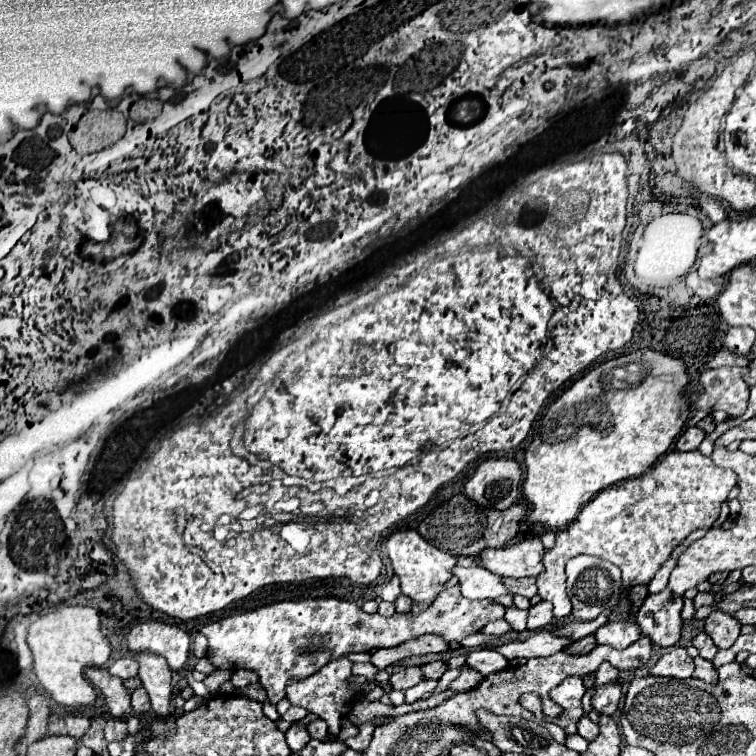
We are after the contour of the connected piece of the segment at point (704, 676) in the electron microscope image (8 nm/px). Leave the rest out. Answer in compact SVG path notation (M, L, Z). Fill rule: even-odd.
M694 658L694 664L696 664L696 670L694 670L694 678L700 678L704 682L710 682L710 684L716 684L718 682L718 674L716 674L716 668L710 660L704 660L704 658Z

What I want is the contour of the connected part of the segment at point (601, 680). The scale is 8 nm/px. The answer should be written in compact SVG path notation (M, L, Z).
M604 664L604 666L596 672L596 688L600 688L600 686L604 686L606 682L618 678L618 674L620 674L620 672L618 672L616 668L612 668L612 664Z

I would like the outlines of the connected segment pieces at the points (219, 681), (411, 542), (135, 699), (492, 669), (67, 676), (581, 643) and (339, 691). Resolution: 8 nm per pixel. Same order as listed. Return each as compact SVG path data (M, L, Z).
M216 669L204 679L204 684L212 694L217 694L220 686L231 677L231 671Z
M400 530L394 532L388 542L388 556L392 560L392 568L396 572L396 576L400 578L400 590L404 596L412 598L414 602L424 602L424 604L432 604L434 598L438 596L438 592L444 588L444 584L452 578L450 568L454 568L456 558L438 550L436 546L428 544L416 530Z
M136 688L132 692L132 710L136 714L144 714L150 710L150 700L148 700L148 694L144 692L144 688Z
M494 648L475 649L468 653L466 664L484 677L506 669L508 661Z
M68 606L68 608L60 608L60 610L54 610L50 614L36 618L28 628L28 646L32 650L34 672L40 680L40 684L46 688L46 692L50 692L50 696L58 704L78 706L78 704L90 704L96 698L94 688L90 686L90 682L84 676L84 668L86 666L102 666L110 658L110 644L102 636L100 618L98 618L98 612L94 608L90 608L90 606Z
M590 634L580 640L575 641L565 650L574 655L582 655L590 652L596 645L594 634Z
M348 658L340 660L330 660L320 672L314 676L308 676L308 680L292 680L286 688L286 698L290 700L292 706L302 706L308 712L316 714L318 718L328 722L328 732L332 736L338 736L340 732L340 720L348 714L350 704L354 702L354 692L348 688L348 678L352 676L352 662Z

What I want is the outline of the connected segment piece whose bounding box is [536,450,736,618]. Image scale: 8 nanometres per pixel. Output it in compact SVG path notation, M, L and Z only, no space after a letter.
M700 450L668 452L640 478L630 478L602 490L578 512L572 524L556 534L554 548L544 554L546 570L536 576L538 594L554 604L556 618L568 616L570 598L566 594L564 566L578 554L594 554L616 564L622 570L622 588L648 584L690 532L714 526L720 516L720 504L728 498L734 484L736 474L716 466Z

